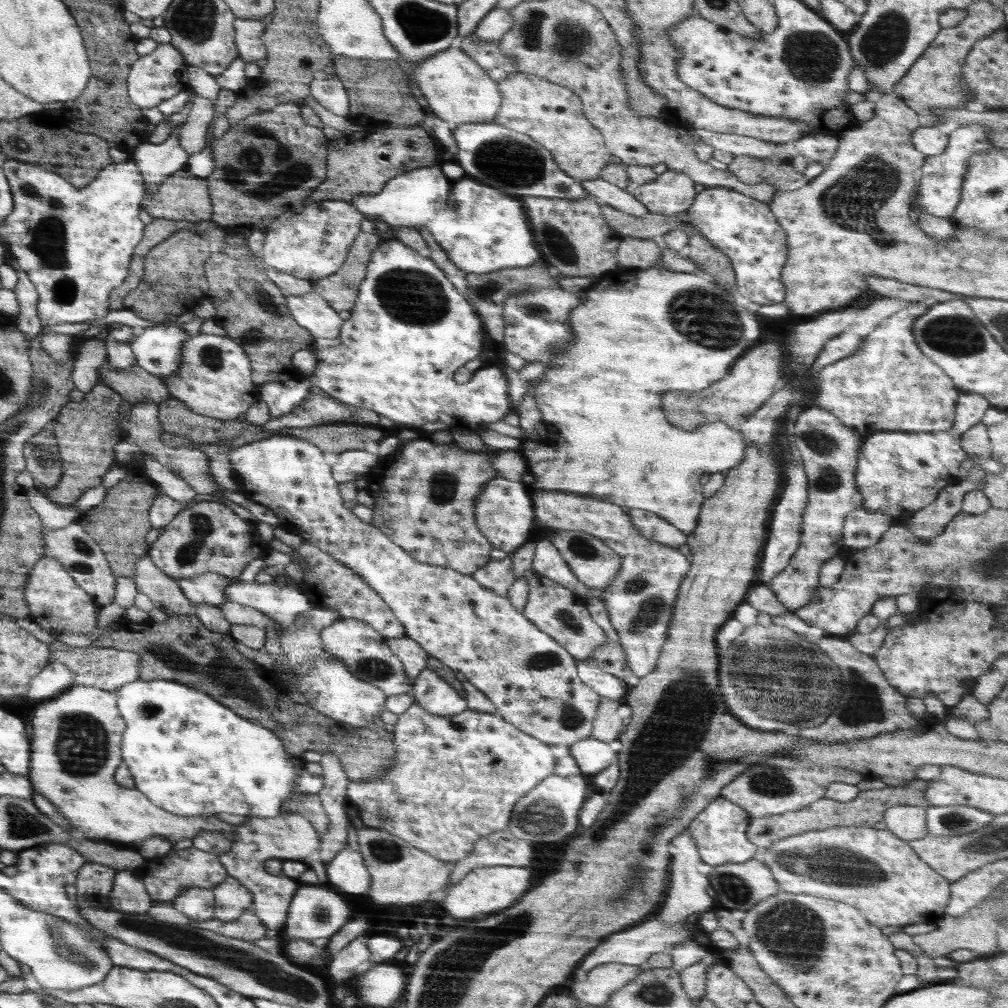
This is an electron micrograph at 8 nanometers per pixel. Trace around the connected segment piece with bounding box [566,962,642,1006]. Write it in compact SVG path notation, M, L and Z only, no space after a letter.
M618 962L600 964L582 977L586 980L580 980L580 984L572 984L572 990L566 992L587 1004L603 1006L615 990L636 978L640 972L640 966L636 965Z

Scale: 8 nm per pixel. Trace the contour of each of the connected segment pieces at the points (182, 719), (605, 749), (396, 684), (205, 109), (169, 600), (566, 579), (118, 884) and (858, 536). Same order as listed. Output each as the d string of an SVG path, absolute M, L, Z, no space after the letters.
M160 679L152 681L136 680L130 684L121 686L116 694L119 698L118 708L124 720L127 722L127 730L123 734L123 764L132 772L135 789L144 793L152 801L166 812L172 812L178 816L204 816L204 818L216 818L216 814L240 814L240 816L276 816L284 811L284 806L290 796L314 796L324 788L324 777L320 774L311 774L304 766L296 769L292 763L292 756L282 747L282 741L272 731L236 714L232 709L216 702L212 697L204 694L196 688L188 688L178 682Z
M592 736L572 743L569 749L582 774L599 773L612 763L614 757L617 757L617 753L608 743Z
M341 618L329 624L319 633L323 644L323 650L338 657L348 671L352 672L356 679L368 682L378 688L386 696L396 694L409 694L413 690L413 684L407 680L403 672L404 666L396 654L387 644L387 639L368 624L356 620L356 618Z
M196 96L190 110L186 123L178 132L178 144L182 146L188 157L202 150L207 144L214 116L214 102Z
M148 554L136 566L134 582L138 592L146 594L154 608L171 616L194 615L194 604L181 591L177 580L164 574Z
M551 538L535 541L535 560L532 563L532 570L555 580L556 583L568 588L580 596L594 595L599 597L602 593L598 589L586 586L578 580L576 574L570 570L566 560L560 556L556 546L551 544Z
M117 871L108 909L128 914L145 914L153 906L144 884L131 871Z
M860 507L846 516L842 538L848 550L870 548L878 544L884 532L887 532L895 523L896 520L890 515Z

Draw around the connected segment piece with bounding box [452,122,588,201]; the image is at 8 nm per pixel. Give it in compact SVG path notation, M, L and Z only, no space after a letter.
M496 122L453 126L452 135L457 142L454 162L464 169L466 175L482 184L519 198L534 196L574 201L587 198L587 190L580 185L580 181L562 172L550 152L530 136Z

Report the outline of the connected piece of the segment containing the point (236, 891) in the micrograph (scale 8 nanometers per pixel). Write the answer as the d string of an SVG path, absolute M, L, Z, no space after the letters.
M230 876L212 889L212 893L215 895L215 919L218 921L237 920L253 905L253 895Z

